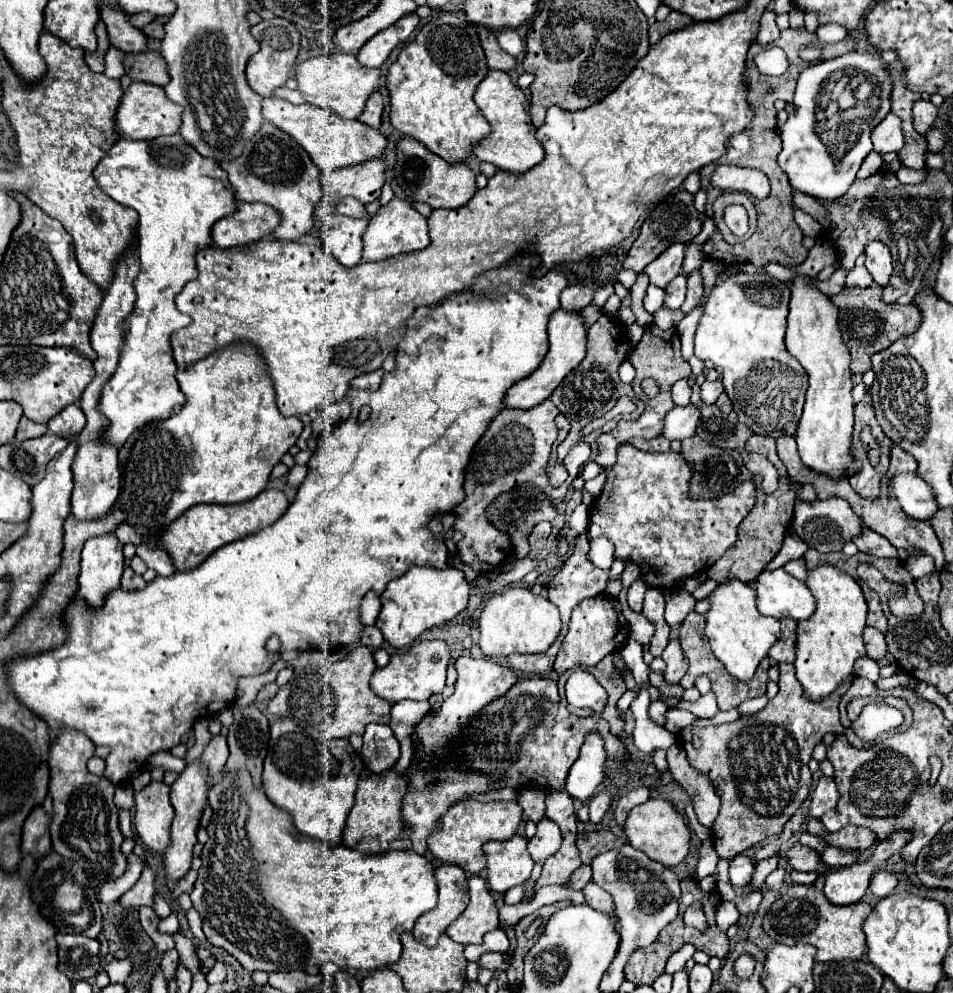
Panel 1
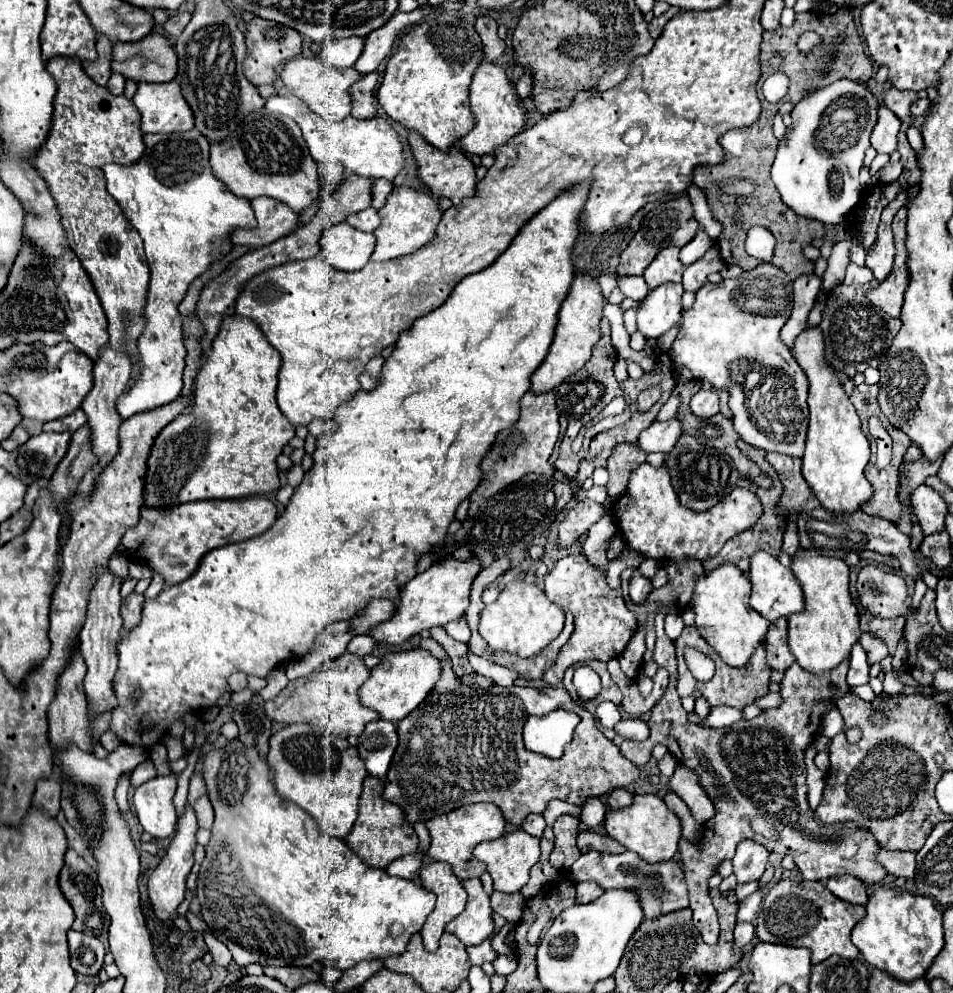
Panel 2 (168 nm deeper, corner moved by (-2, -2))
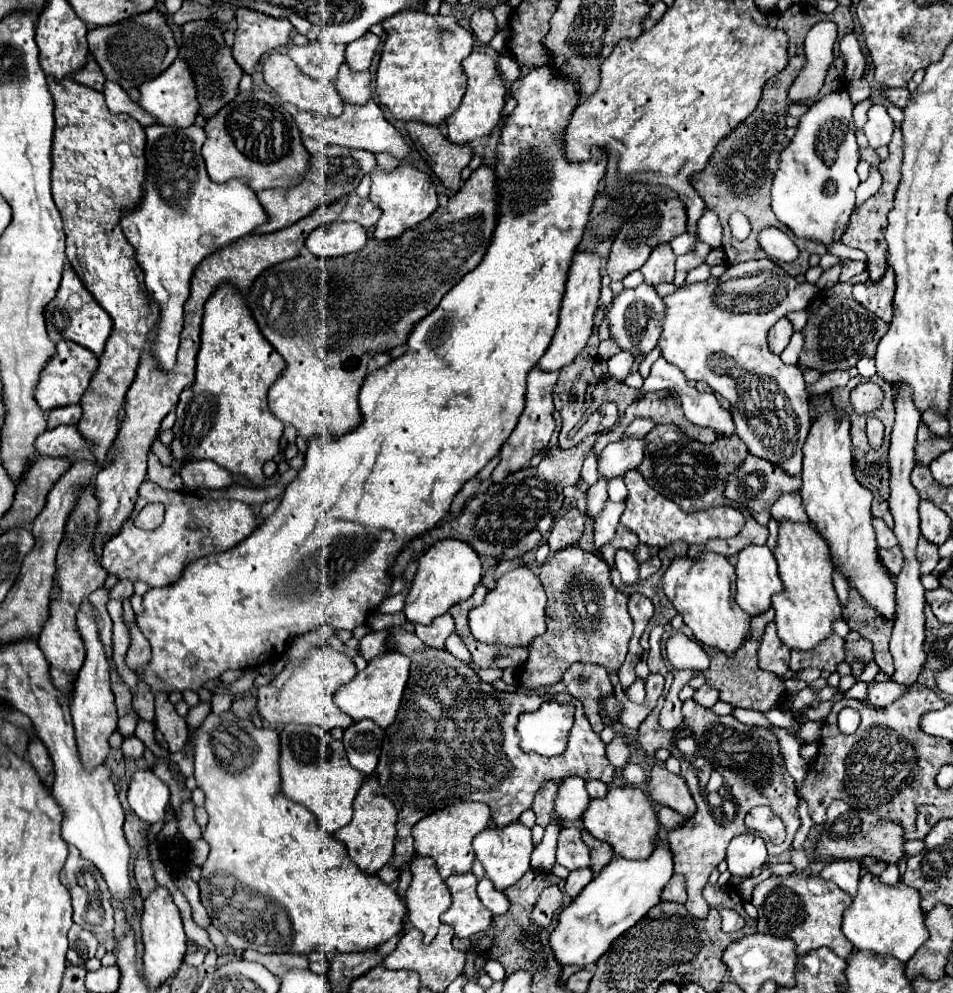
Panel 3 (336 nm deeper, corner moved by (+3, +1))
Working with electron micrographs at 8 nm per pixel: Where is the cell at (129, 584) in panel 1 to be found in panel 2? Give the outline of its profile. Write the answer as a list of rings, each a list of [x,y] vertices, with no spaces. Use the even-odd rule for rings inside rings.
[[[131,592],[123,604],[121,604],[121,618],[125,622],[123,628],[131,630],[139,618],[141,618],[141,608],[143,608],[143,602],[145,602],[145,594],[139,594],[139,592]]]

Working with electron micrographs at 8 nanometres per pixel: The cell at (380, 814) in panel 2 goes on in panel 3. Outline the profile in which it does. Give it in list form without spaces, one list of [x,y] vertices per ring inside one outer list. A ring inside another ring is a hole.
[[[372,775],[364,781],[360,787],[356,799],[354,799],[354,817],[348,825],[338,829],[334,833],[338,841],[342,841],[348,847],[348,853],[352,861],[364,871],[364,873],[376,873],[380,867],[390,863],[394,853],[394,839],[396,839],[396,809],[390,799],[384,797],[378,777]]]

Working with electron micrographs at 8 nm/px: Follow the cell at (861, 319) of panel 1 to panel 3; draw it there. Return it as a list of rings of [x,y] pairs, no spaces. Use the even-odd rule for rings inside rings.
[[[860,273],[852,277],[846,283],[836,283],[830,289],[822,289],[812,305],[806,309],[808,313],[808,323],[802,329],[804,335],[804,347],[798,359],[800,367],[810,367],[818,369],[822,373],[834,371],[834,369],[850,369],[856,365],[856,361],[862,355],[874,357],[878,341],[884,337],[888,331],[888,323],[880,321],[878,317],[872,317],[868,309],[864,309],[858,301],[852,297],[852,287],[856,283],[868,281],[868,273]]]

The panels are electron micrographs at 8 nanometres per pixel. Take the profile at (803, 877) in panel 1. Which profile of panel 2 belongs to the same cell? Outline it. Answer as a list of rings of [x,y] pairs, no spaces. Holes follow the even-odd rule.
[[[659,612],[655,616],[657,644],[653,660],[659,666],[665,666],[671,674],[667,696],[659,700],[659,708],[651,710],[651,736],[645,742],[625,740],[619,748],[623,756],[651,756],[651,748],[657,742],[665,744],[681,764],[693,768],[693,772],[699,774],[701,786],[715,802],[717,814],[713,816],[713,822],[705,822],[703,828],[703,852],[697,852],[697,848],[685,838],[681,838],[679,842],[679,856],[683,860],[683,872],[689,886],[689,908],[693,910],[693,926],[701,932],[703,940],[707,944],[717,942],[717,910],[713,908],[709,898],[707,878],[713,876],[713,868],[719,862],[733,858],[737,844],[745,838],[765,844],[769,852],[793,856],[793,860],[799,864],[803,880],[829,880],[833,876],[851,874],[863,882],[881,882],[887,872],[873,860],[879,844],[871,836],[871,832],[849,822],[849,828],[847,824],[837,824],[837,828],[831,826],[831,834],[819,834],[821,826],[813,820],[813,812],[809,810],[809,806],[803,808],[803,792],[807,792],[803,754],[805,748],[815,740],[815,734],[819,734],[823,714],[837,708],[837,698],[849,690],[845,682],[849,660],[841,662],[835,670],[823,676],[803,672],[795,662],[785,670],[785,676],[779,684],[779,694],[783,698],[781,706],[765,710],[753,720],[739,720],[727,728],[711,730],[689,722],[685,718],[685,710],[679,708],[679,694],[675,692],[675,646],[663,630],[663,620],[665,614]],[[755,818],[767,820],[777,830],[777,838],[755,834],[751,828],[751,820]]]

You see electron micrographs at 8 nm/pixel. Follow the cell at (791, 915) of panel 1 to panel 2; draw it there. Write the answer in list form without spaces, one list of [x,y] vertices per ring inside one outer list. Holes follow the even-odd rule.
[[[779,880],[771,888],[771,892],[765,896],[761,910],[757,912],[755,932],[761,942],[809,948],[813,952],[811,962],[819,964],[833,954],[841,958],[859,956],[859,948],[851,942],[851,930],[863,918],[865,918],[865,906],[855,906],[855,904],[837,900],[825,888],[823,882]]]

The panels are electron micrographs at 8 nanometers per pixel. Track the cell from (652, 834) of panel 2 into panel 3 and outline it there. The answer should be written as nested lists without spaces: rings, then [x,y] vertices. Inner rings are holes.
[[[610,787],[604,799],[590,799],[582,815],[584,829],[600,841],[606,841],[616,855],[624,859],[646,859],[654,849],[658,835],[658,817],[644,791],[638,787]]]

